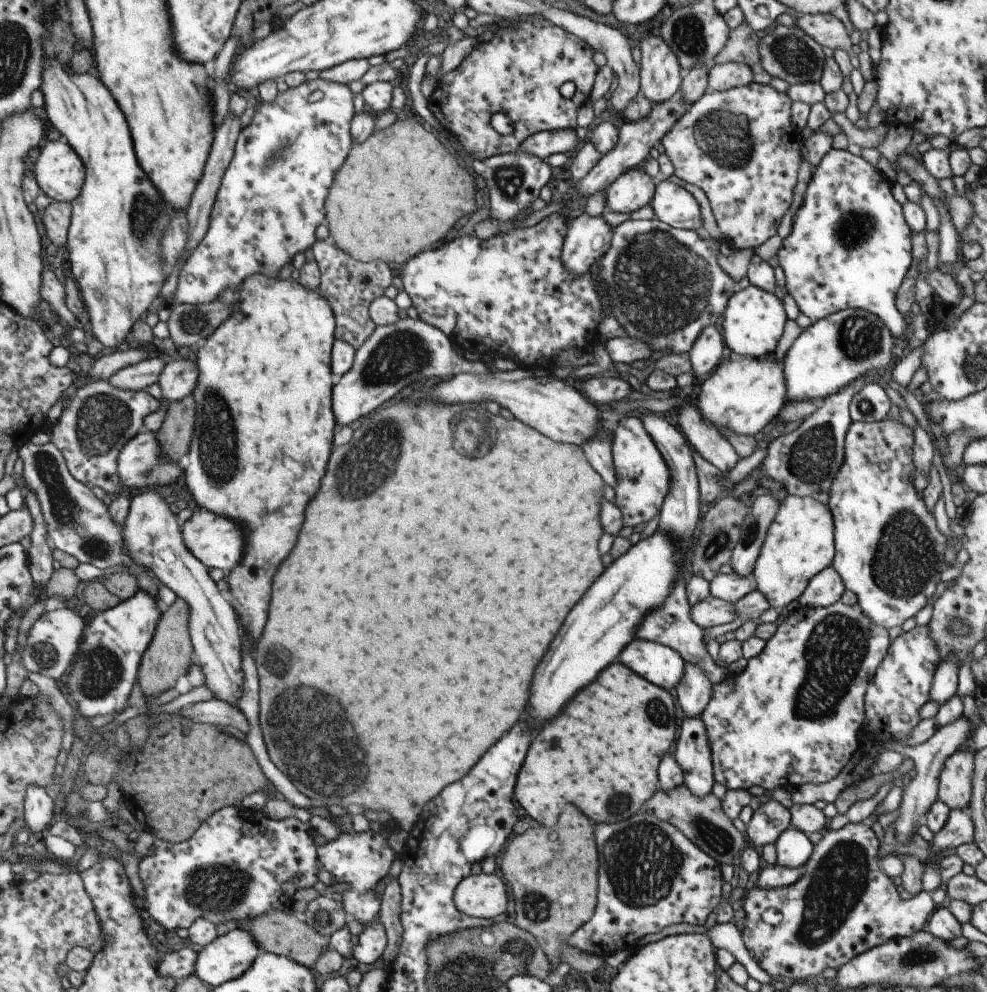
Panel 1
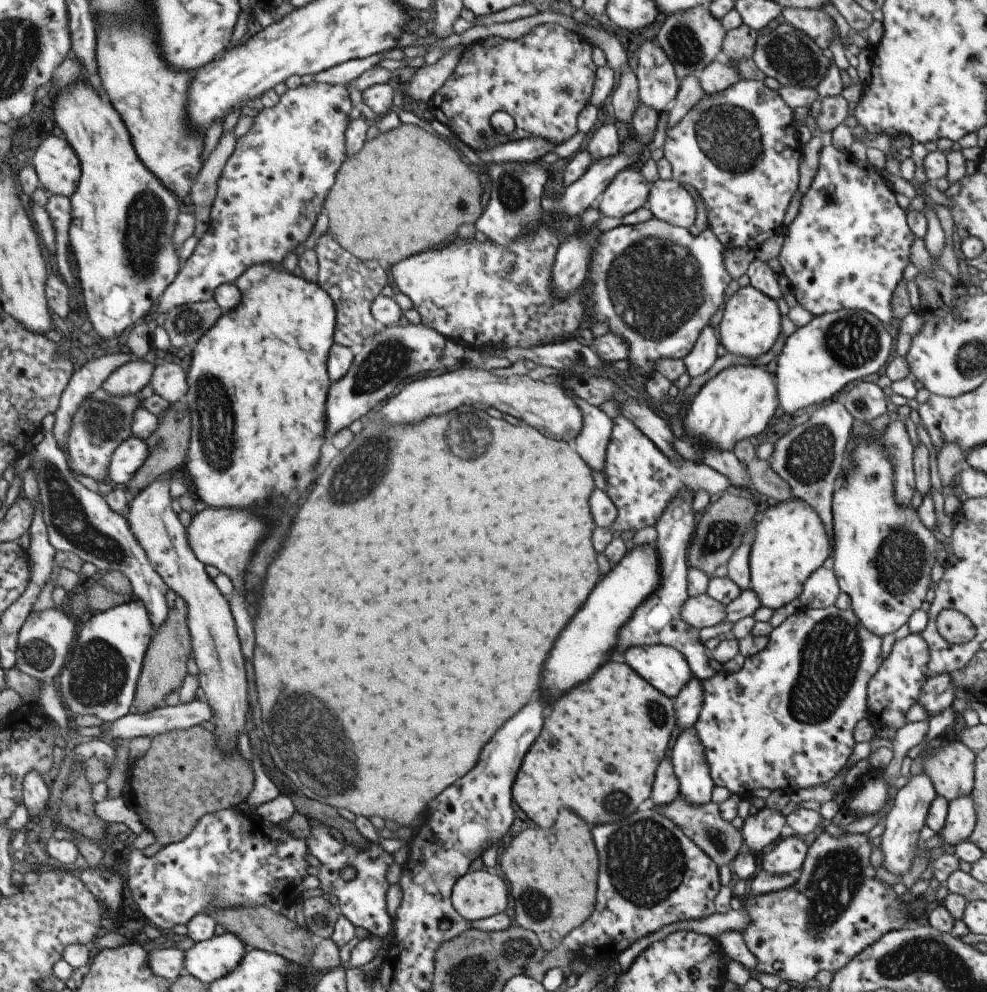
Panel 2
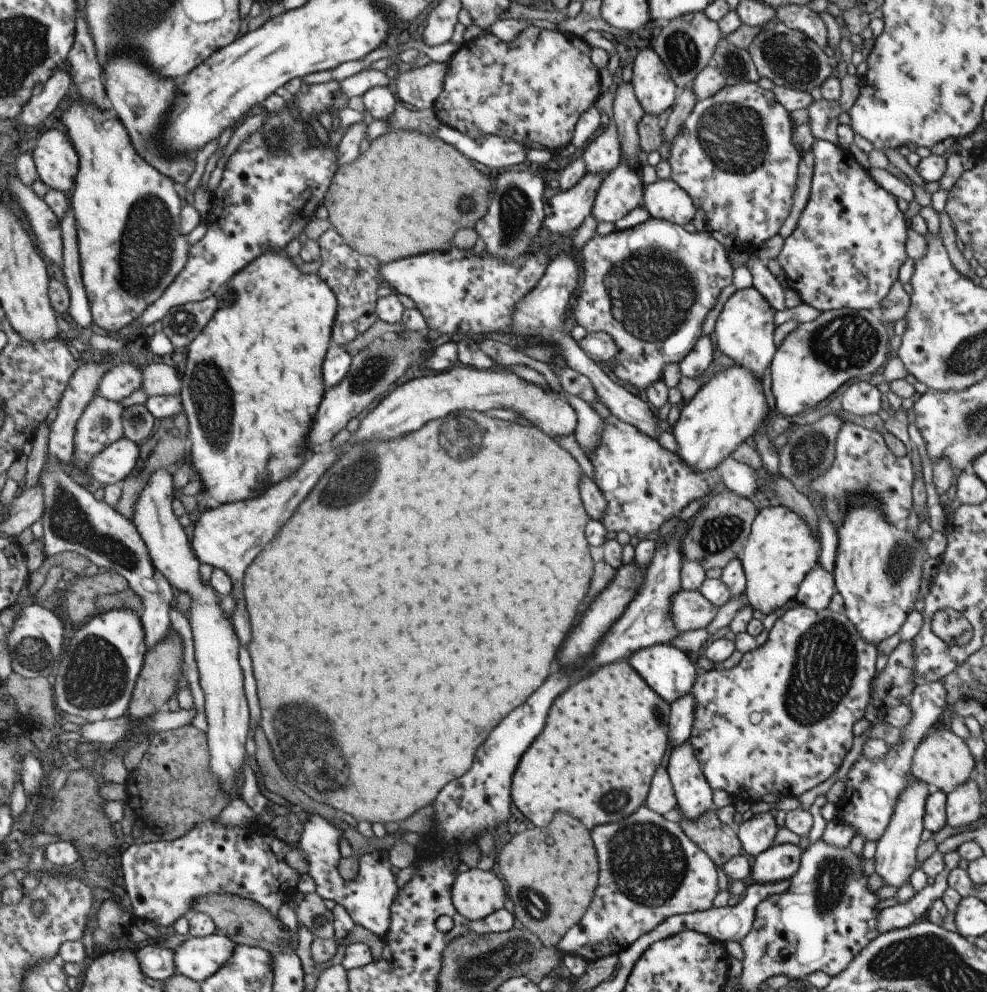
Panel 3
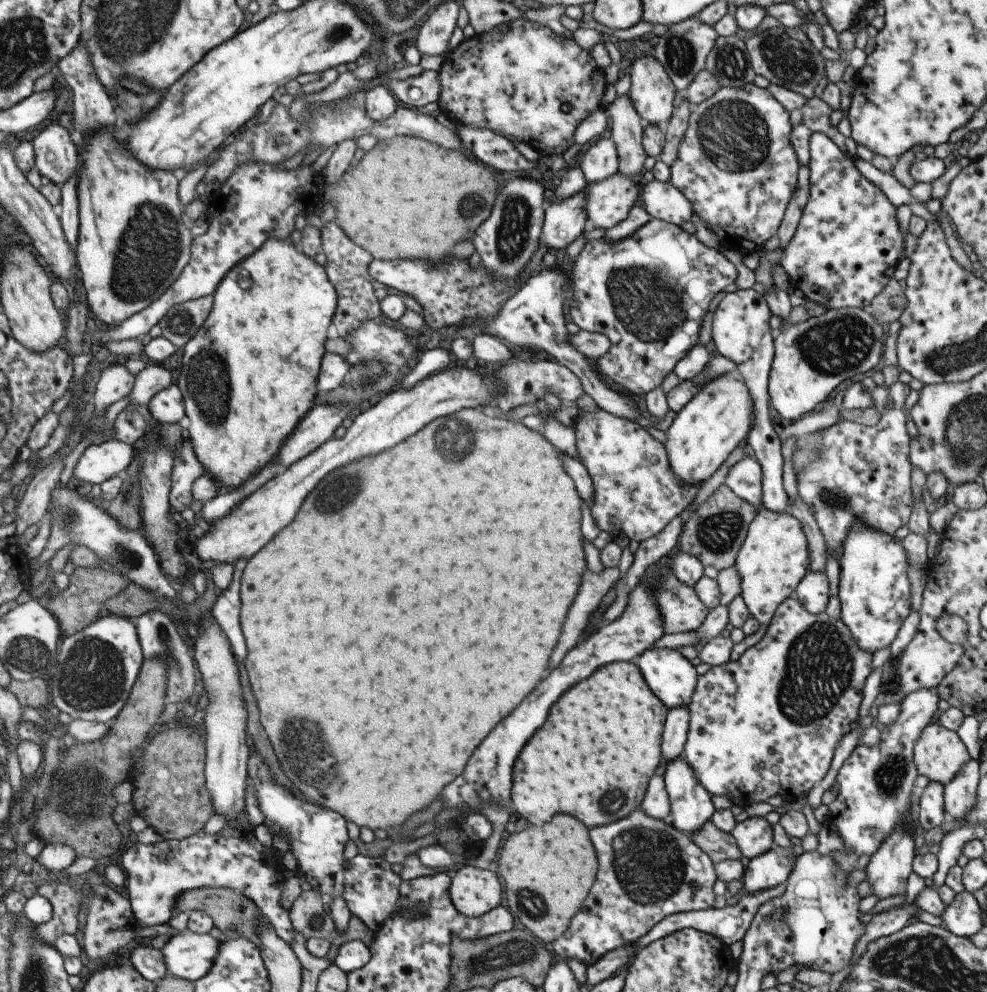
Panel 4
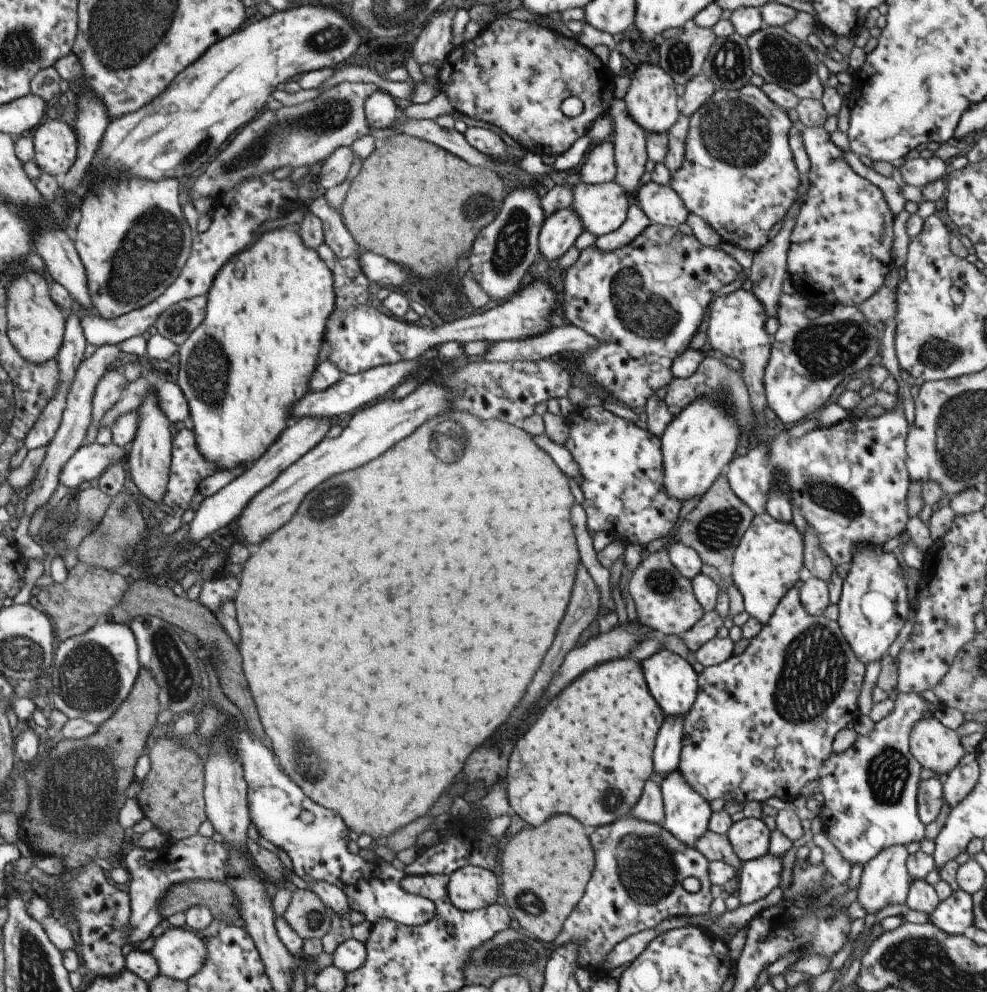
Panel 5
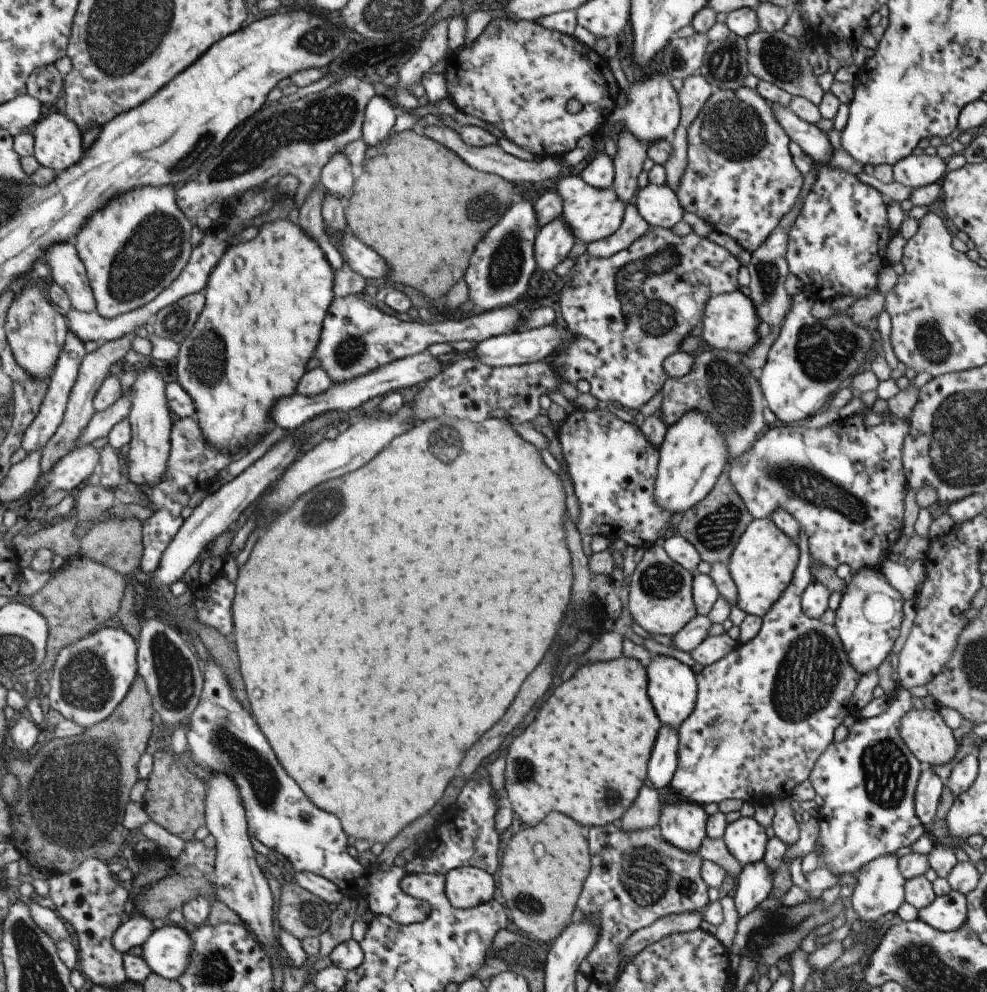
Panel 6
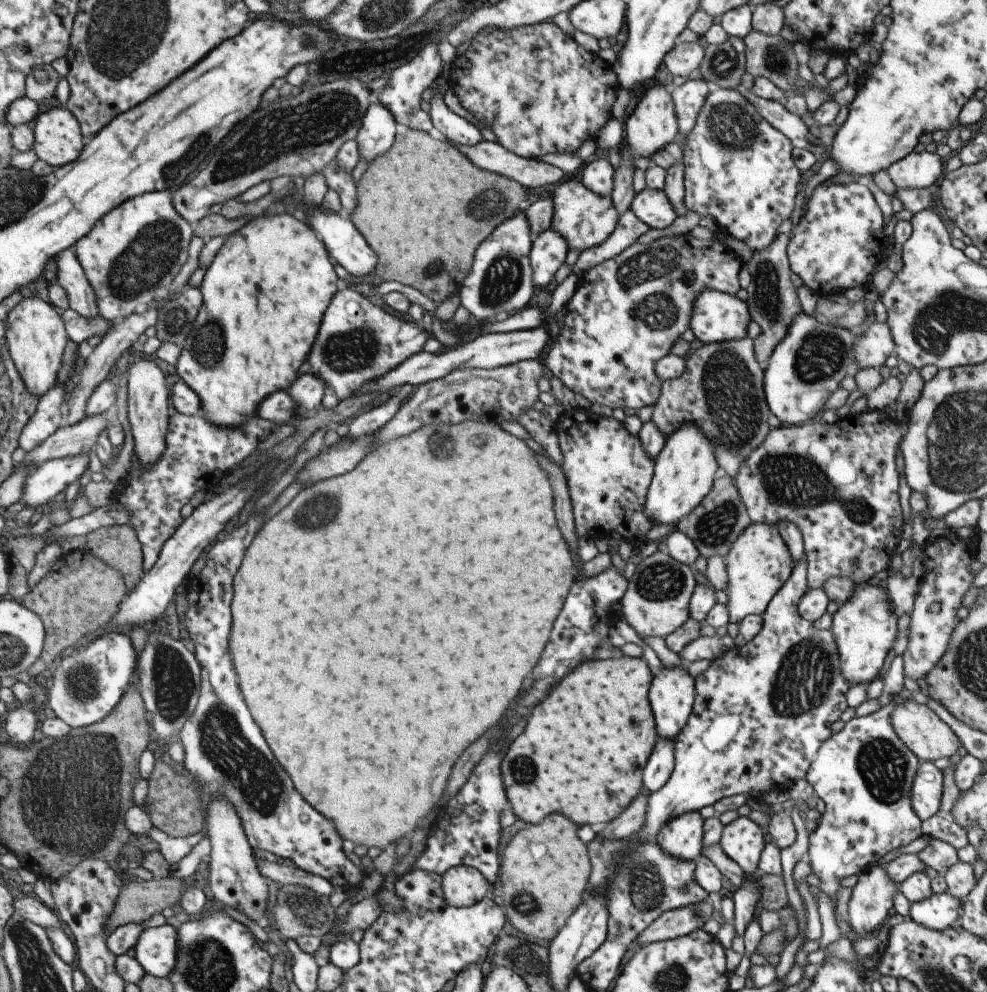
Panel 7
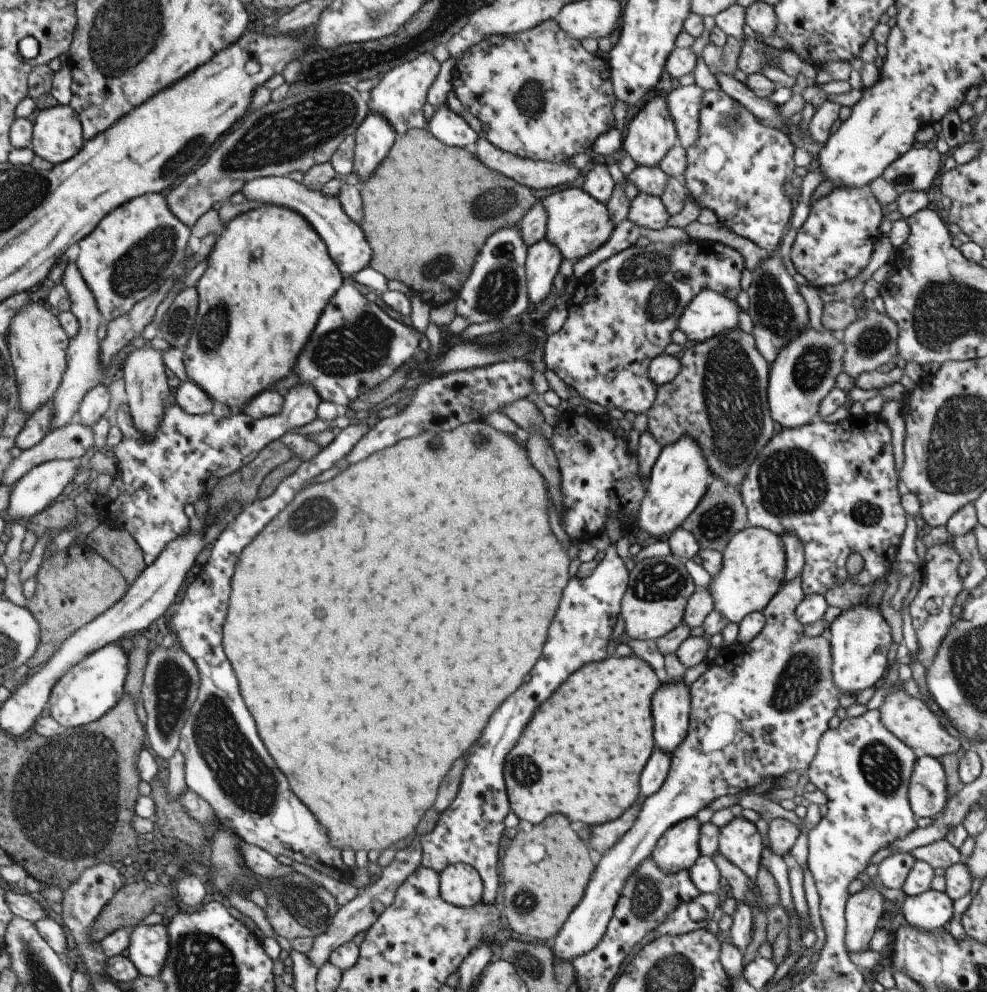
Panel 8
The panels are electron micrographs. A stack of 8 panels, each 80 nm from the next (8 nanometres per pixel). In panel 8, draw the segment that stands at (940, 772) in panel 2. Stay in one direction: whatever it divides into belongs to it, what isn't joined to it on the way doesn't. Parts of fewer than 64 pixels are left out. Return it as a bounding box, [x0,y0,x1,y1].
[878,689,959,759]

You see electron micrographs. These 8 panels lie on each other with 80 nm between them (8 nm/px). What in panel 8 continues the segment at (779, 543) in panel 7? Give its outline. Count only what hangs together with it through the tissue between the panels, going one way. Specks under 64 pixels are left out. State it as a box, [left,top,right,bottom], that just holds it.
[709,526,785,623]

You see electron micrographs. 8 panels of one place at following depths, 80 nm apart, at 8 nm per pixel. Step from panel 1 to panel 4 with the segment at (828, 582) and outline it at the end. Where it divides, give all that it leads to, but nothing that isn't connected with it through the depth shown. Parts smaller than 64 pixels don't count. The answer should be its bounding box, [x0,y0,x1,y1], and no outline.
[793,570,830,614]

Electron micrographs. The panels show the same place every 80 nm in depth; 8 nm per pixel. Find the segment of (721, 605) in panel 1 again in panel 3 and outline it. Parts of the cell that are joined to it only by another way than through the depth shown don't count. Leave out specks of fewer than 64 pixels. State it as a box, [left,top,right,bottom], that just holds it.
[670,588,718,633]

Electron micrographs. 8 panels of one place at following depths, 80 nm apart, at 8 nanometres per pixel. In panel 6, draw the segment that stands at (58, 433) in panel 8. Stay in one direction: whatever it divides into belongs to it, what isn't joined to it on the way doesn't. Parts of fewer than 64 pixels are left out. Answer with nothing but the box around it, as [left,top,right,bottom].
[76,389,131,446]

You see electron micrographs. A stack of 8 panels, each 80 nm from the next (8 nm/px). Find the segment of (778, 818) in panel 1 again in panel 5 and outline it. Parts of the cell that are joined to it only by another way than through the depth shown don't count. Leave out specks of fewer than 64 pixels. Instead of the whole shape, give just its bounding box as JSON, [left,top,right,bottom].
[726,817,770,863]

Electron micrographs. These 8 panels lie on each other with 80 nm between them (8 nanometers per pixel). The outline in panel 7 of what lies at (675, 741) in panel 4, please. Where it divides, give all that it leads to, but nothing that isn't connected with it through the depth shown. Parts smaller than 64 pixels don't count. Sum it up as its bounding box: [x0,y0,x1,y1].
[642,738,674,793]

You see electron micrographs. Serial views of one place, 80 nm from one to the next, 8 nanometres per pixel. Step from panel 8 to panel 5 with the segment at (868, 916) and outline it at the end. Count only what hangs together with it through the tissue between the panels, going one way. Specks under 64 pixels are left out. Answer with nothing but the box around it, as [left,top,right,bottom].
[856,844,910,914]

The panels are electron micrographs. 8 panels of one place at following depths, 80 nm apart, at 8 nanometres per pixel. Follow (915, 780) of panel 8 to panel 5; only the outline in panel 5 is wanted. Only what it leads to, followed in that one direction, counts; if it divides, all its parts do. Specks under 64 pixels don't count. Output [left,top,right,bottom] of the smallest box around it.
[916,779,942,825]

